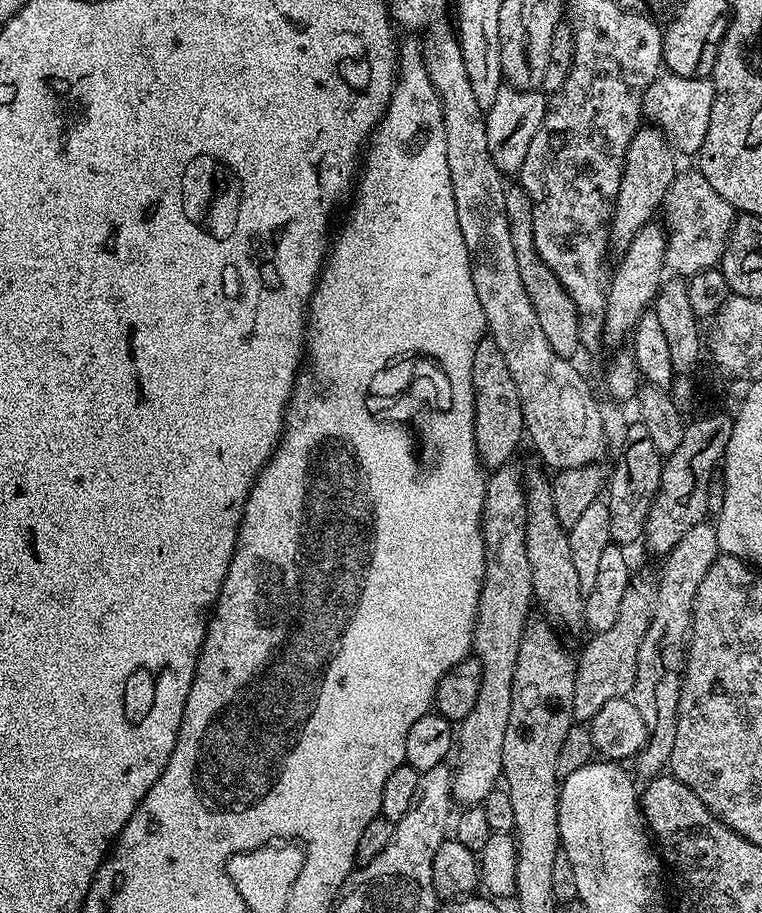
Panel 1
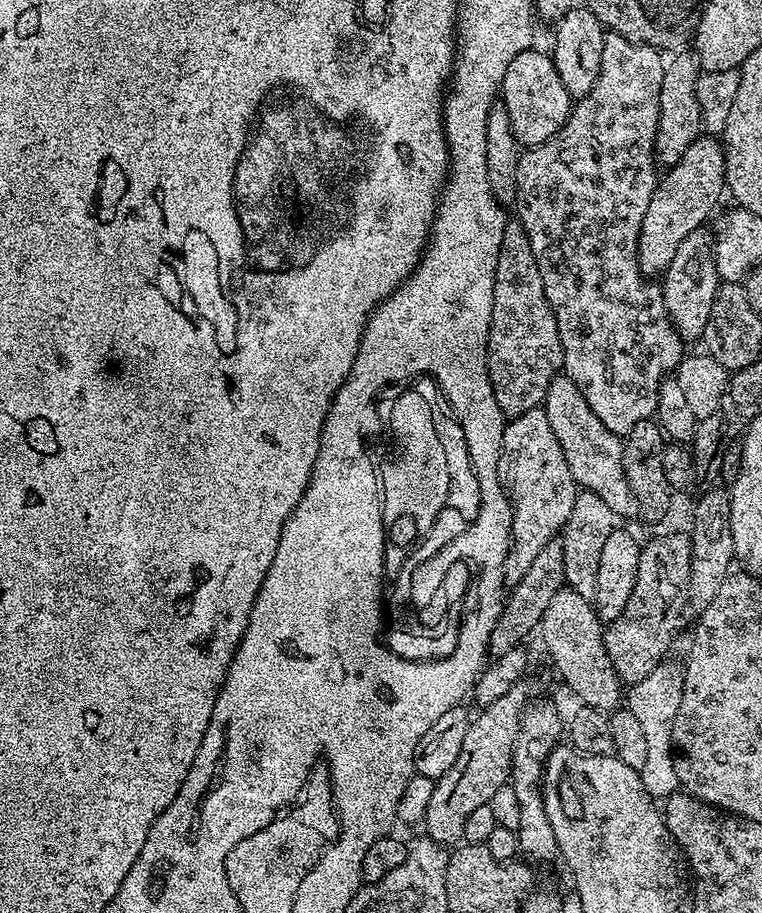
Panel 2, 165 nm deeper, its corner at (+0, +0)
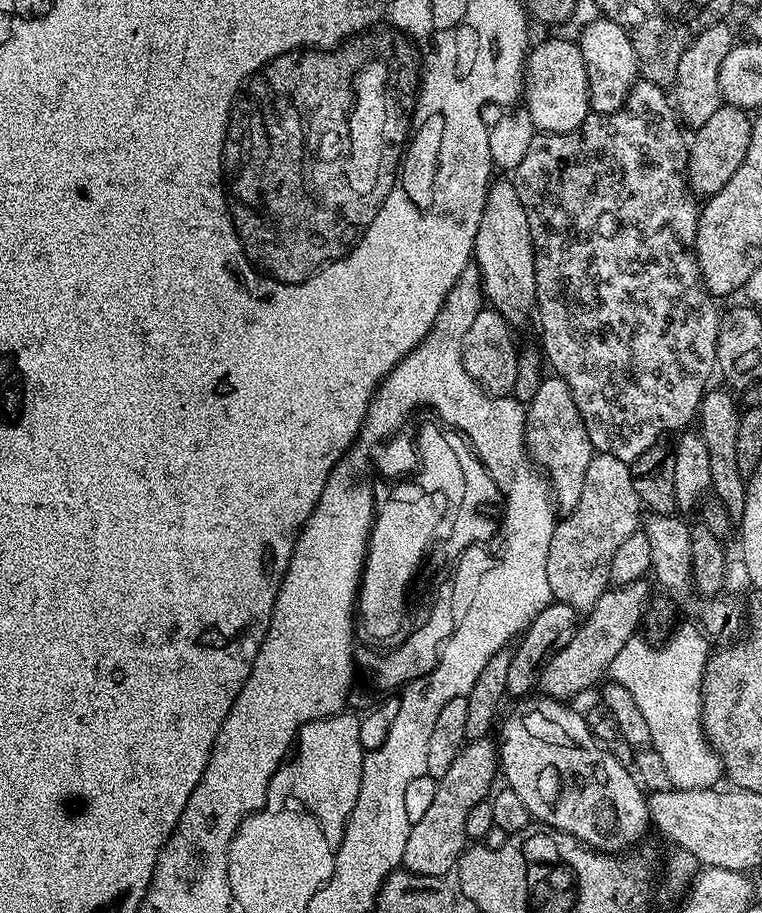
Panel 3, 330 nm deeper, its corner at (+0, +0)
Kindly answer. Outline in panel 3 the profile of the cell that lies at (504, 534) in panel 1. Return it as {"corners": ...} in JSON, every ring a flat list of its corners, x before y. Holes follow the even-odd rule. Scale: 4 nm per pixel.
{"corners":[[552,374,541,380,538,394,527,401,524,446,532,463,546,477,554,493,557,509,564,514,572,512,574,506,578,506,578,498,582,498,586,469,590,467,594,449,570,386,566,386,564,379,558,375]]}

